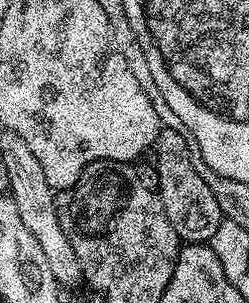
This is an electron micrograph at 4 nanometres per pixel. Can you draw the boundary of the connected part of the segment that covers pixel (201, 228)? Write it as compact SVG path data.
M160 127L153 155L153 167L159 178L159 193L165 206L165 215L169 222L173 222L173 230L177 230L180 241L189 244L210 242L225 217L221 206L217 206L217 198L213 198L213 190L209 190L209 182L197 174L197 160L188 137L177 134L177 130Z

